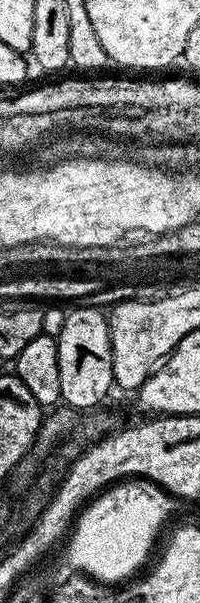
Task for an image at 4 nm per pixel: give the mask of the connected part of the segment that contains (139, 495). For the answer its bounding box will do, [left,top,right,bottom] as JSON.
[48,481,166,587]

